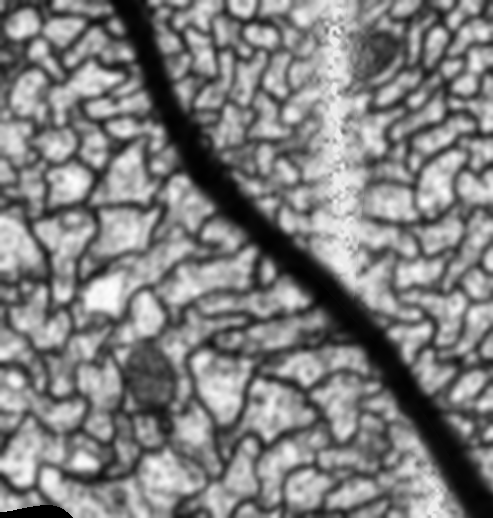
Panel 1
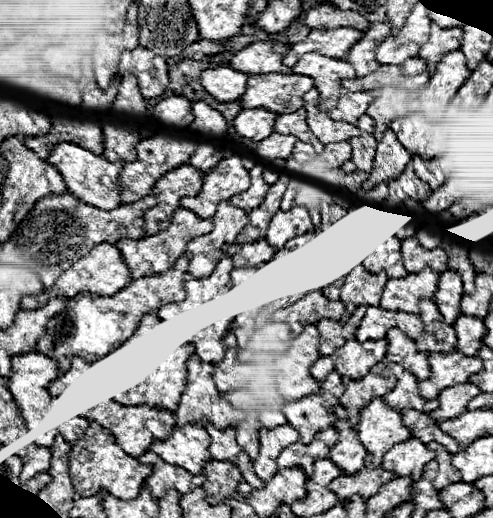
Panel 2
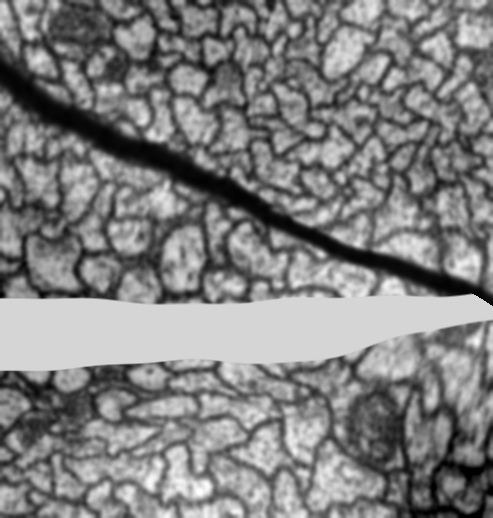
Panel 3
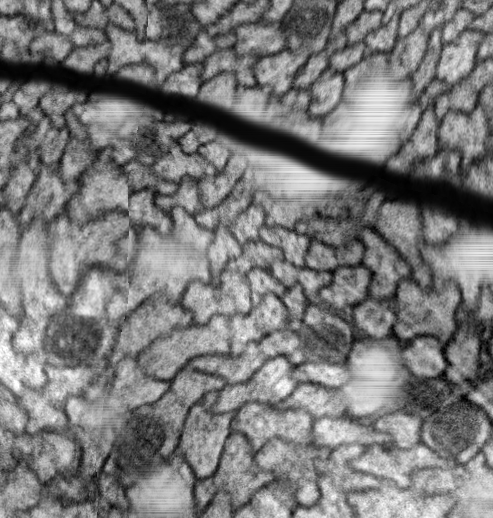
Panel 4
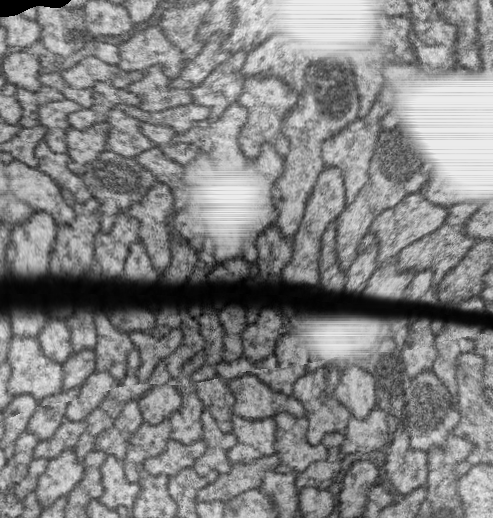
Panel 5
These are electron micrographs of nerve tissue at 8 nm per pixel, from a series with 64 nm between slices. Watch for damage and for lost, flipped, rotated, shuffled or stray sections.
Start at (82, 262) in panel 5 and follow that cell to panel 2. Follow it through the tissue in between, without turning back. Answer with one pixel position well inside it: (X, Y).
(381, 378)

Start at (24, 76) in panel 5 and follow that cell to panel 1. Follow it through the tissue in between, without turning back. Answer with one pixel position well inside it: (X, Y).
(22, 25)

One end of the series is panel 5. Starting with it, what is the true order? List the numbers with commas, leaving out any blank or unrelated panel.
5, 4, 3, 2, 1

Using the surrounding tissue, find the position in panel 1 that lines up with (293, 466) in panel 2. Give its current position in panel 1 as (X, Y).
(119, 81)

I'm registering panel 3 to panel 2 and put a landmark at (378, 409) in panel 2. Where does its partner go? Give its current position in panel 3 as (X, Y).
(325, 64)

